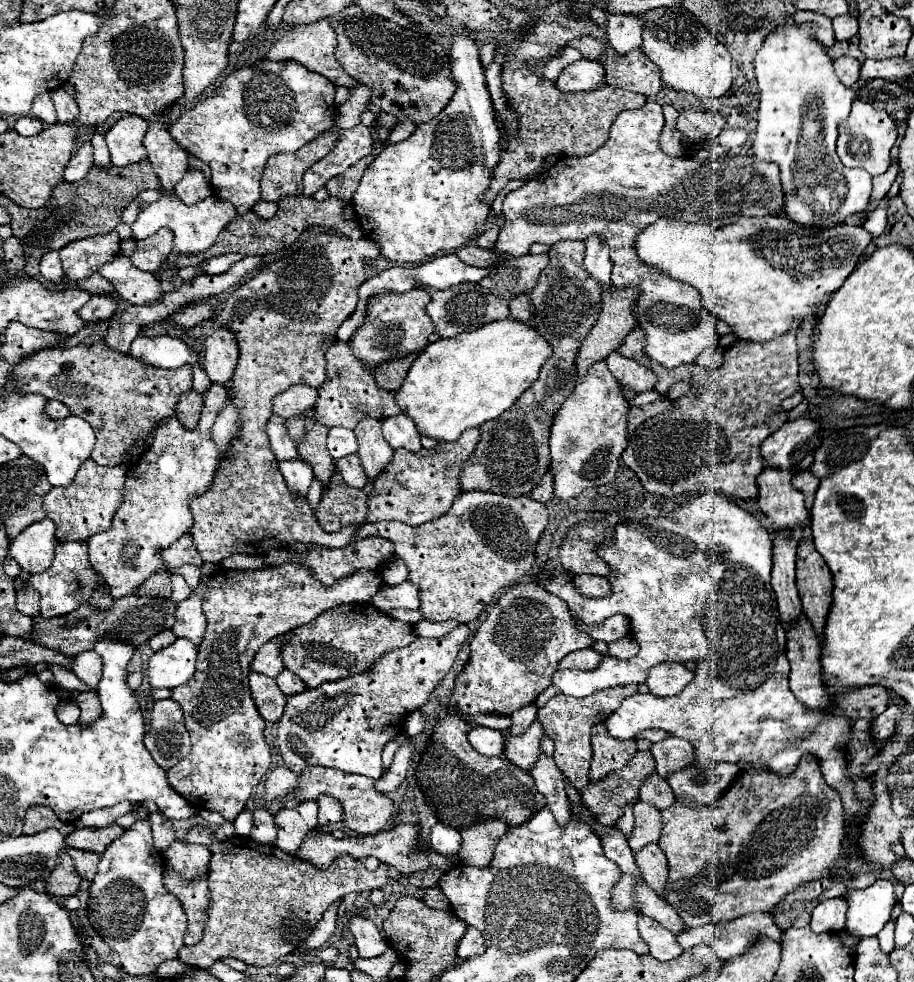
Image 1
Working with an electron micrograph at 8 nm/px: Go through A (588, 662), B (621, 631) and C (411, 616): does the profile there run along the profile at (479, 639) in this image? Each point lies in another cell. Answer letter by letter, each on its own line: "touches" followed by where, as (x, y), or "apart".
A: touches (569, 653)
B: touches (585, 634)
C: apart

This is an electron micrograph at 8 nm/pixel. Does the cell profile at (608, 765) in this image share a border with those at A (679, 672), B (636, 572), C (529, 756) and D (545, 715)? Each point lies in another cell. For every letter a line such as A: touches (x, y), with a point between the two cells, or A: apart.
A: apart
B: touches (615, 738)
C: apart
D: touches (591, 749)

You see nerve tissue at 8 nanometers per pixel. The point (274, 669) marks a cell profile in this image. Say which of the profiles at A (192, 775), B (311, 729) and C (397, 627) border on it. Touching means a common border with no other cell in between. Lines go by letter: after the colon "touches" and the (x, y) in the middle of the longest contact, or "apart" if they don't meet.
A: touches (265, 643)
B: apart
C: touches (281, 650)

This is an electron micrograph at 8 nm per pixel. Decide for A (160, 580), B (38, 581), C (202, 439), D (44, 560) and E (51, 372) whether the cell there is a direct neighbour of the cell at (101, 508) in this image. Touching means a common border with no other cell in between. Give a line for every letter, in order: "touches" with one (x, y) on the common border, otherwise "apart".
A: apart
B: touches (71, 541)
C: touches (117, 508)
D: touches (55, 525)
E: touches (104, 465)

